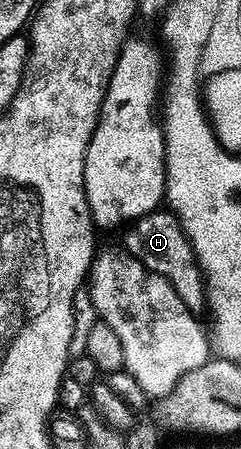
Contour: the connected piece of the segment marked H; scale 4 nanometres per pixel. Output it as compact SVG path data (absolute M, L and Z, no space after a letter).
M157 208L137 218L123 231L123 249L134 255L148 270L161 274L177 290L178 296L188 305L189 310L199 311L199 306L205 303L204 279L200 268L196 263L196 254L192 251L192 245L188 237L184 235L184 229L180 222L167 208Z

